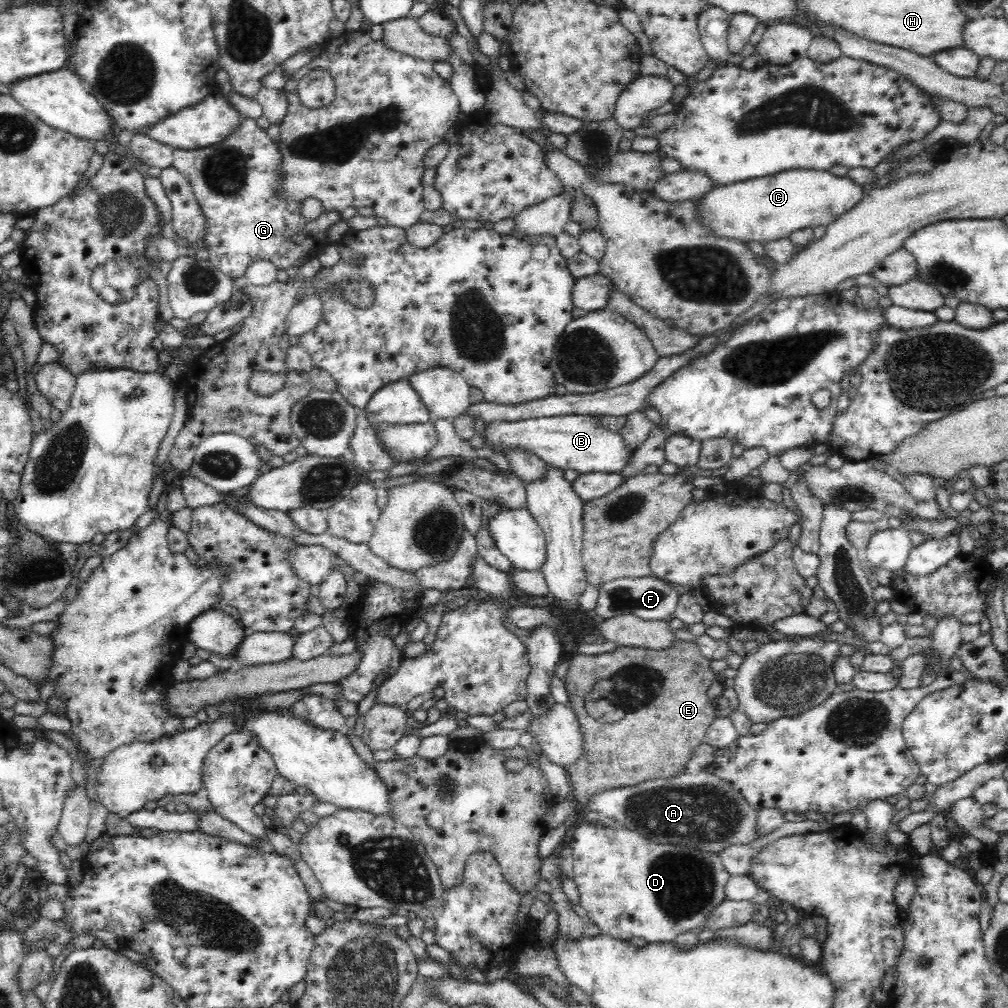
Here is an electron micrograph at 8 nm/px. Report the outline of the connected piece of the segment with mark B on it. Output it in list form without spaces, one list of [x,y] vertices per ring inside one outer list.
[[[586,415],[528,418],[514,422],[492,420],[484,424],[480,436],[484,445],[504,456],[508,451],[532,453],[542,459],[548,467],[563,471],[572,469],[578,474],[618,473],[628,464],[633,454],[632,449],[628,449],[622,443],[618,431],[612,432],[604,427],[598,427]]]

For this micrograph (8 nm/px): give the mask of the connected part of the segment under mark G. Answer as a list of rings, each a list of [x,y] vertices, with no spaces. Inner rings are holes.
[[[241,118],[240,125],[224,141],[216,145],[192,150],[174,149],[173,168],[190,182],[204,213],[207,233],[203,243],[206,245],[211,263],[233,279],[245,276],[246,269],[257,260],[266,260],[277,269],[286,269],[293,264],[303,265],[330,245],[326,240],[326,232],[332,224],[341,220],[338,213],[326,214],[326,211],[323,211],[315,221],[308,222],[303,217],[301,202],[276,197],[281,170],[280,153],[276,142],[267,136],[265,130],[257,126],[256,119]]]

